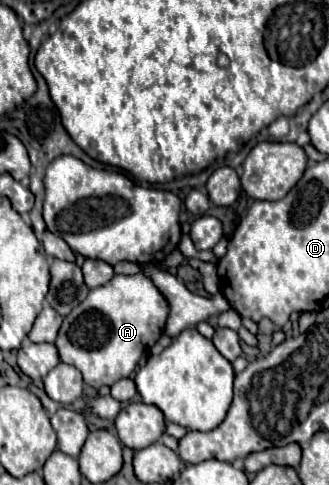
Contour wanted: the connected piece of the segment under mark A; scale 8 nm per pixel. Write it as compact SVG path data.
M116 274L108 284L92 288L88 298L80 302L66 318L56 338L60 360L76 366L84 382L92 388L112 386L128 378L140 356L150 350L164 332L168 318L168 300L156 290L154 282L140 274Z

